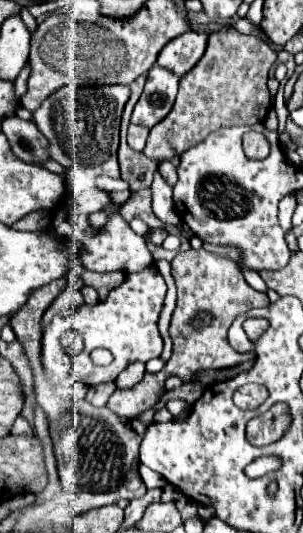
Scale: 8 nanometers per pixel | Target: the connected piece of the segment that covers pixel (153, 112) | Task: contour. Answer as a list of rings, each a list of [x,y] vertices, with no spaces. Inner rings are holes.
[[[152,66],[148,72],[148,80],[144,92],[132,112],[134,124],[144,124],[152,128],[158,124],[174,106],[178,94],[178,76],[166,68]]]

